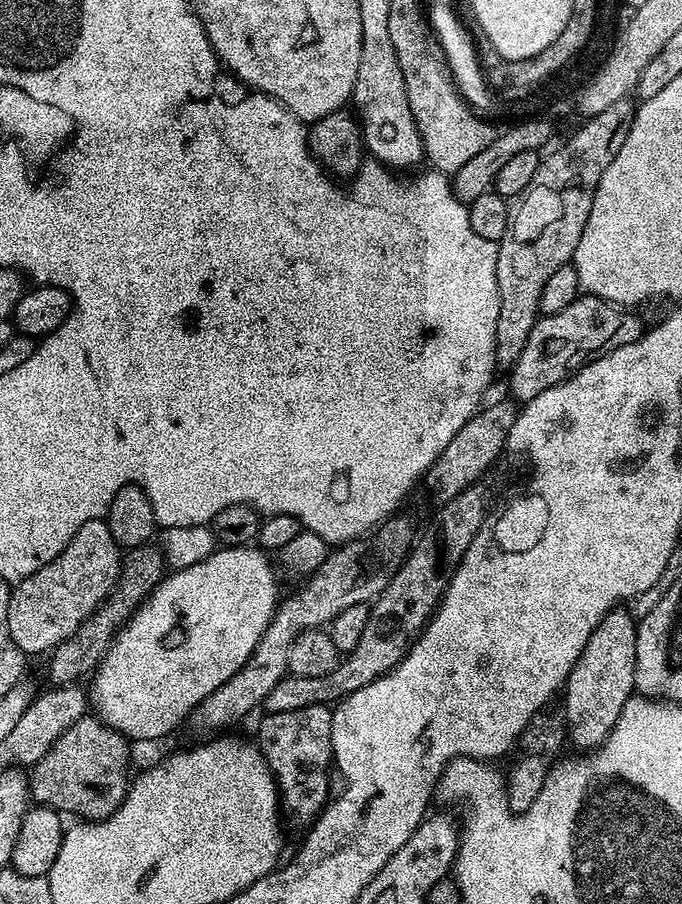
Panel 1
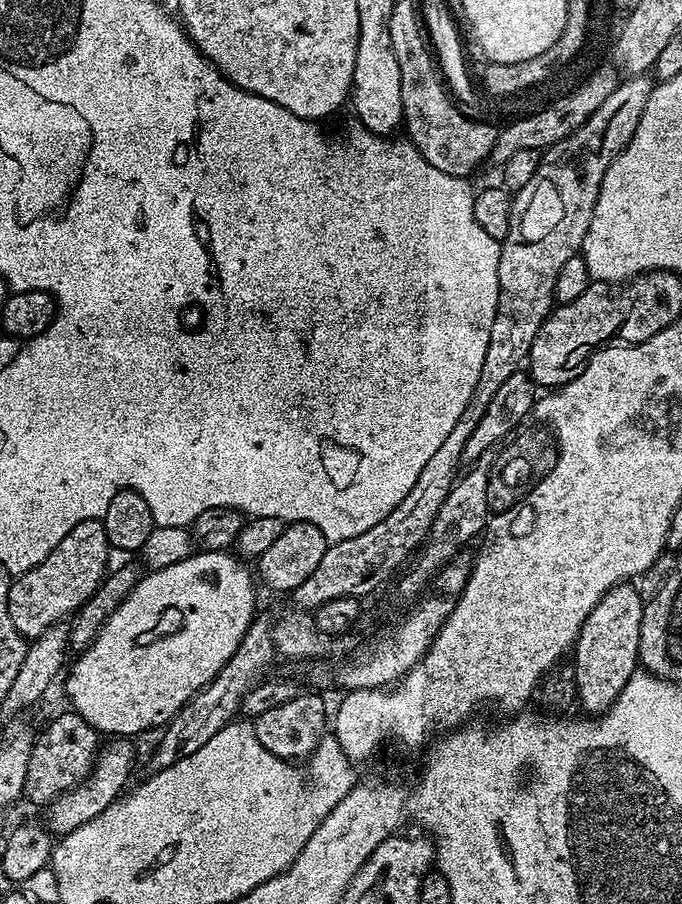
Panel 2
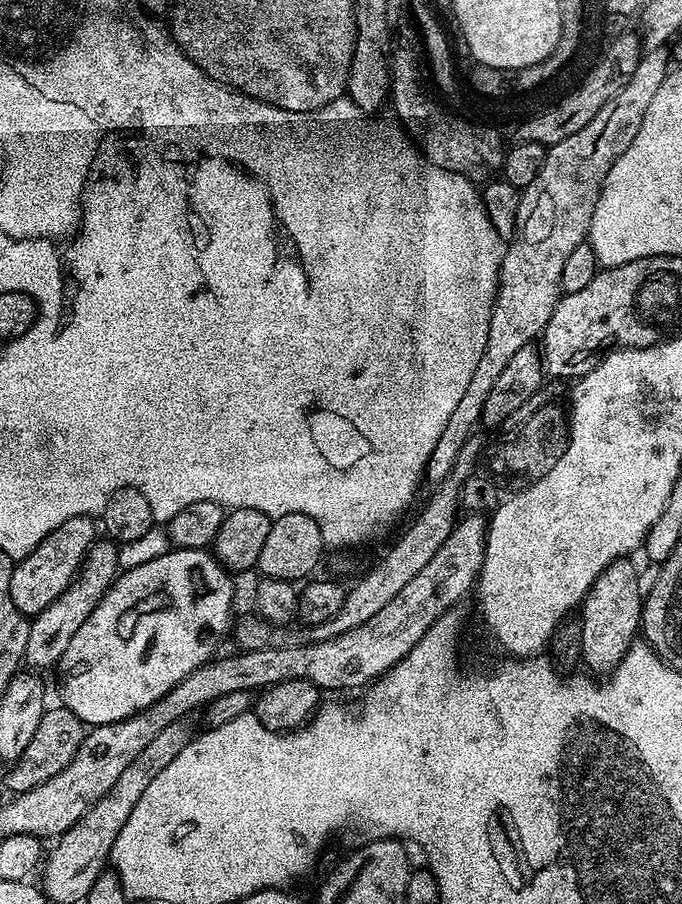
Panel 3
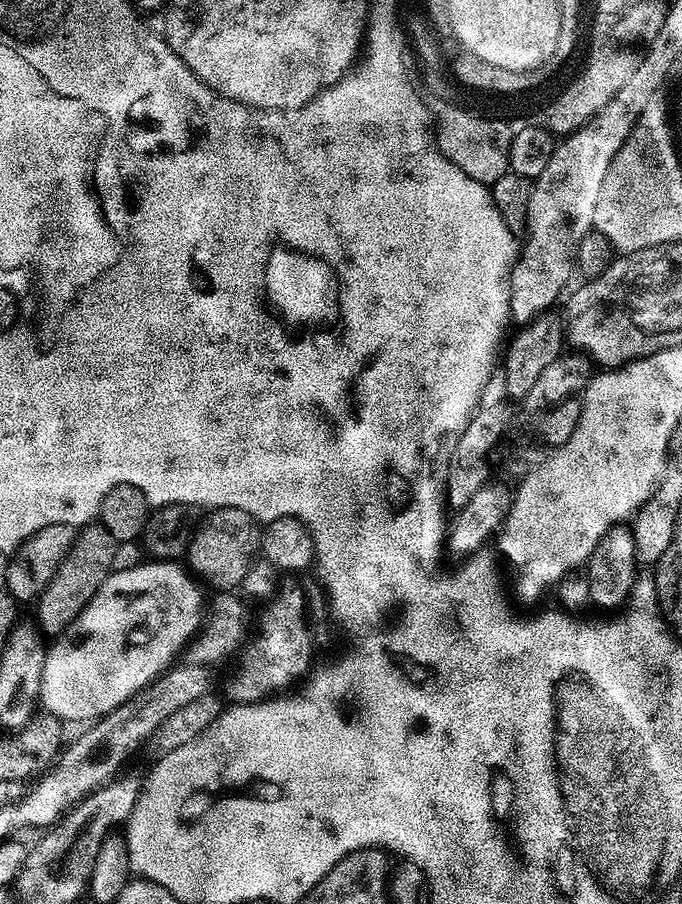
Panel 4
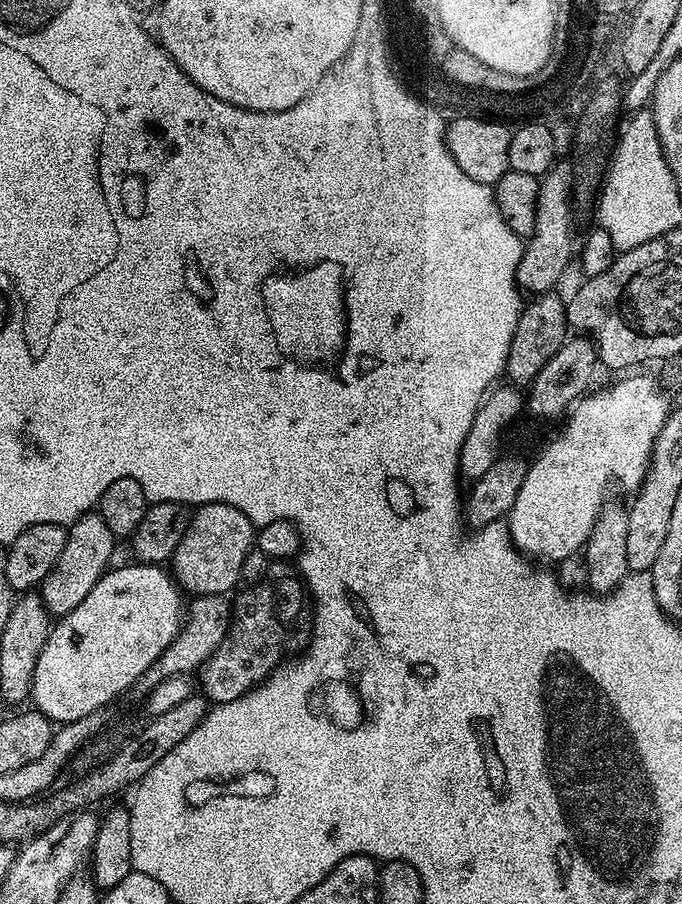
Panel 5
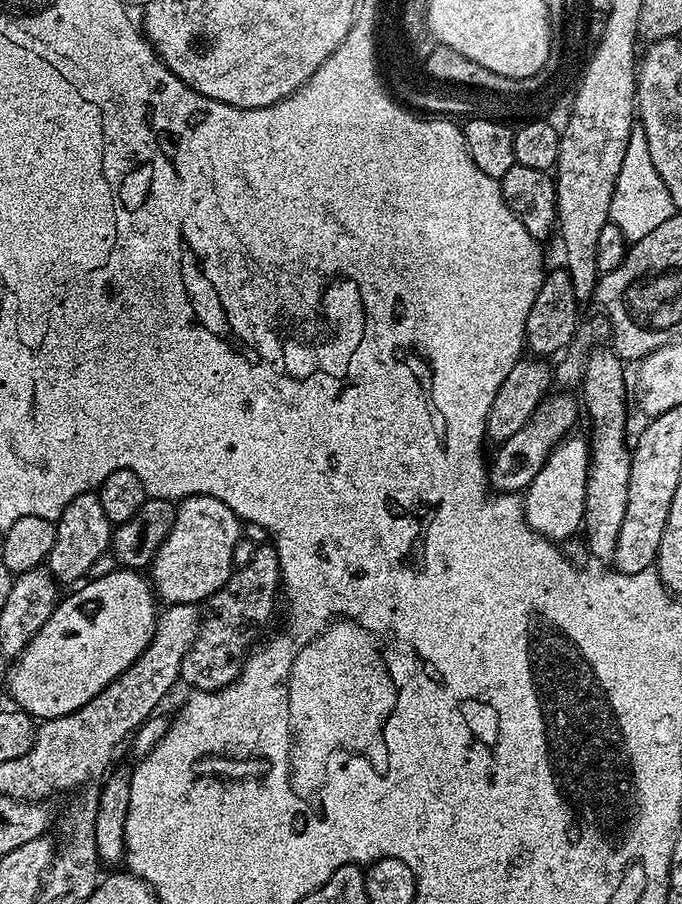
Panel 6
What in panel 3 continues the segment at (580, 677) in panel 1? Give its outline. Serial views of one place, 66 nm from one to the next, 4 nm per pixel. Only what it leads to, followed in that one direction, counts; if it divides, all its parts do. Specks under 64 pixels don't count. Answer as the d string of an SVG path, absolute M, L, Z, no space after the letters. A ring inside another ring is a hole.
M621 558L613 562L594 582L580 607L578 627L582 630L582 664L589 673L610 674L637 639L643 621L643 593L640 578L632 560Z

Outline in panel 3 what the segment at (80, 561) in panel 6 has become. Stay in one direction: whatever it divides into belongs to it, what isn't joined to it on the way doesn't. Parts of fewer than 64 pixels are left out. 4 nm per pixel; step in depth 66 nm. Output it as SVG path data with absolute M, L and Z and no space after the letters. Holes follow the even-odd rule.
M108 538L97 539L93 544L88 557L84 559L84 564L80 567L79 573L68 591L55 600L46 610L42 611L36 617L31 619L28 625L28 637L26 638L26 650L24 651L24 664L29 669L40 670L36 668L52 668L55 669L59 665L62 654L66 654L66 646L70 646L70 638L74 638L74 634L78 634L78 630L82 626L82 622L86 622L86 618L90 618L90 614L100 605L100 599L107 594L112 581L116 579L119 569L119 560L117 545Z

